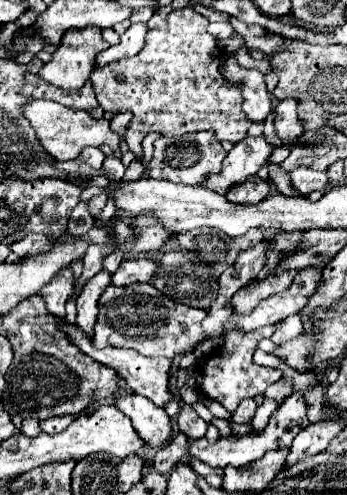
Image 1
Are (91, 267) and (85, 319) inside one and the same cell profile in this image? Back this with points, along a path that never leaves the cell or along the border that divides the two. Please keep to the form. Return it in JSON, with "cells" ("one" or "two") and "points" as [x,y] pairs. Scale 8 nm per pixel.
{"cells":"two","points":[[79,295],[81,294],[82,288],[96,274],[98,274],[100,270],[103,269]]}

